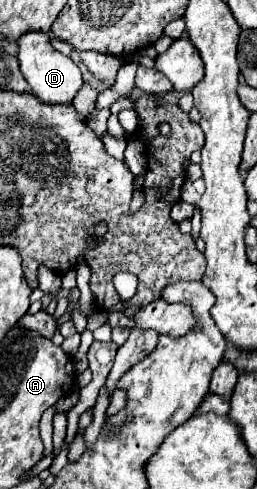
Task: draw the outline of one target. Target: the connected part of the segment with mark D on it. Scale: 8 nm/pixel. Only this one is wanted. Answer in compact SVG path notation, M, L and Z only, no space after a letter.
M38 31L24 33L18 39L18 61L24 79L30 83L34 95L44 103L72 103L78 89L84 85L78 65L70 57L56 51L50 43L50 35L46 33L38 33Z

